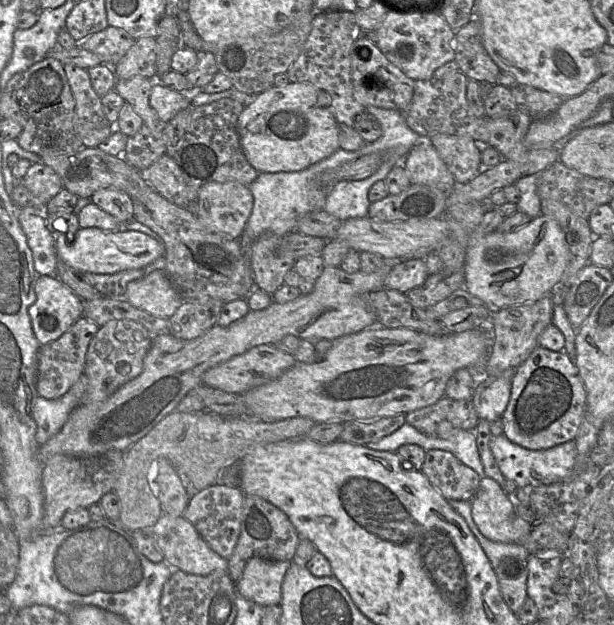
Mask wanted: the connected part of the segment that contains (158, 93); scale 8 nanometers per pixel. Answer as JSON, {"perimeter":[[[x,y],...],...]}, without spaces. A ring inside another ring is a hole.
{"perimeter":[[[154,81],[150,94],[150,106],[156,111],[161,123],[165,124],[179,111],[191,106],[191,93],[181,93]]]}

